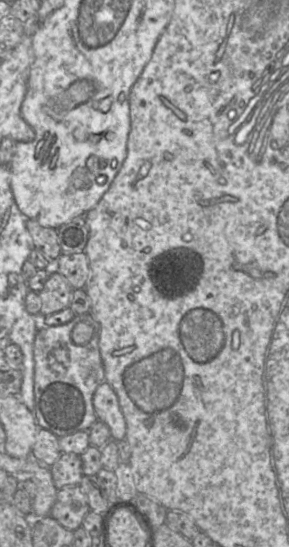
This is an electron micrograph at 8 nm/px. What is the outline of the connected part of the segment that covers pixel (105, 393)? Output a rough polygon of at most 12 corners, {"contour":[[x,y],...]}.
{"contour":[[110,385],[96,389],[93,405],[112,439],[123,440],[126,422]]}

